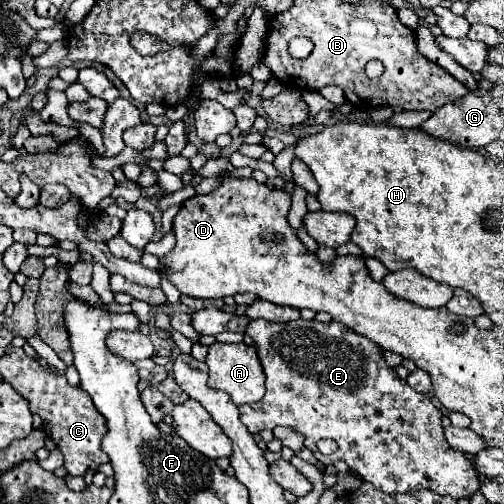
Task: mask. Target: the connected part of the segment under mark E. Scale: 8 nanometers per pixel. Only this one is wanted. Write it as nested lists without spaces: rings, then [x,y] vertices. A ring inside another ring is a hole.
[[[302,318],[286,324],[252,320],[248,324],[248,336],[254,340],[256,350],[260,350],[260,360],[266,374],[264,398],[256,404],[238,406],[240,420],[252,434],[264,428],[272,430],[276,426],[292,428],[306,438],[304,446],[312,450],[324,466],[344,460],[350,472],[358,474],[366,482],[372,482],[376,488],[386,490],[388,494],[428,488],[436,494],[470,498],[480,488],[478,474],[470,460],[462,452],[448,446],[444,428],[440,424],[442,412],[430,402],[428,396],[412,390],[406,380],[398,378],[394,368],[386,366],[382,348],[378,348],[372,340],[348,330],[340,322],[320,324],[316,320]],[[322,438],[336,440],[338,450],[330,456],[320,454],[316,442]]]

